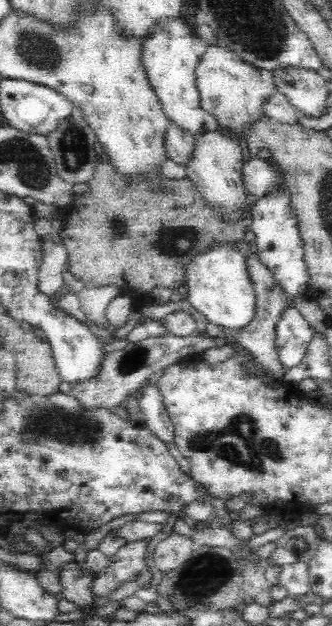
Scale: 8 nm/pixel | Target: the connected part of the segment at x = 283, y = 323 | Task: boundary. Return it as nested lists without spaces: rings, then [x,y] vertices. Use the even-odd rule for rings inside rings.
[[[287,306],[276,326],[276,349],[285,368],[296,367],[305,356],[313,330],[294,306]]]

